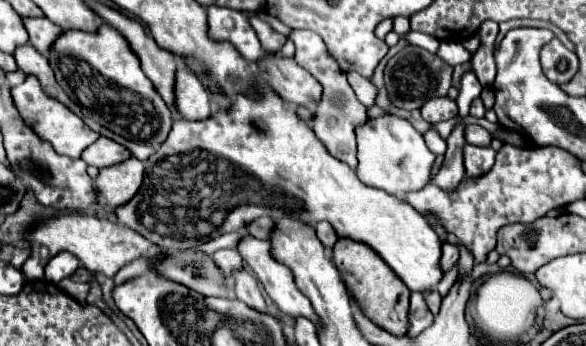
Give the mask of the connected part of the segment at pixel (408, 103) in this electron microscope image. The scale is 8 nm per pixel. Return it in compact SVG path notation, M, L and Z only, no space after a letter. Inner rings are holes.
M406 46L400 50L396 56L392 56L384 68L384 84L388 90L388 98L394 106L404 108L404 110L418 110L428 102L430 98L446 96L452 80L452 66L440 60L436 54L430 54L424 48L416 46ZM410 56L410 62L408 62Z

